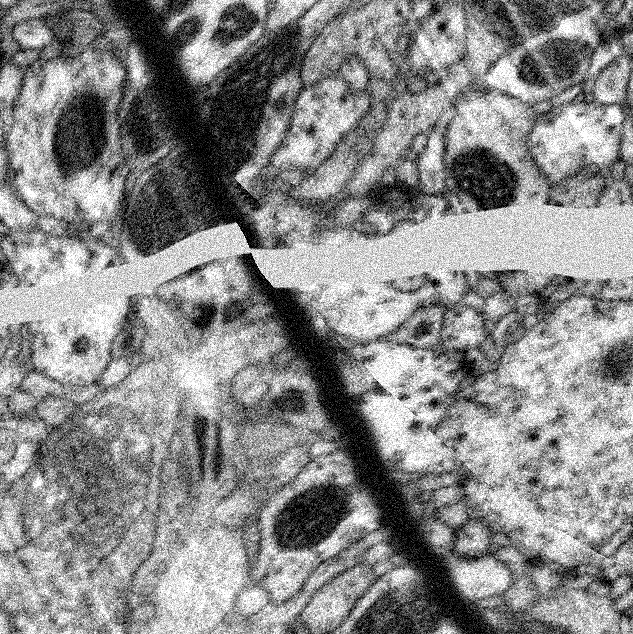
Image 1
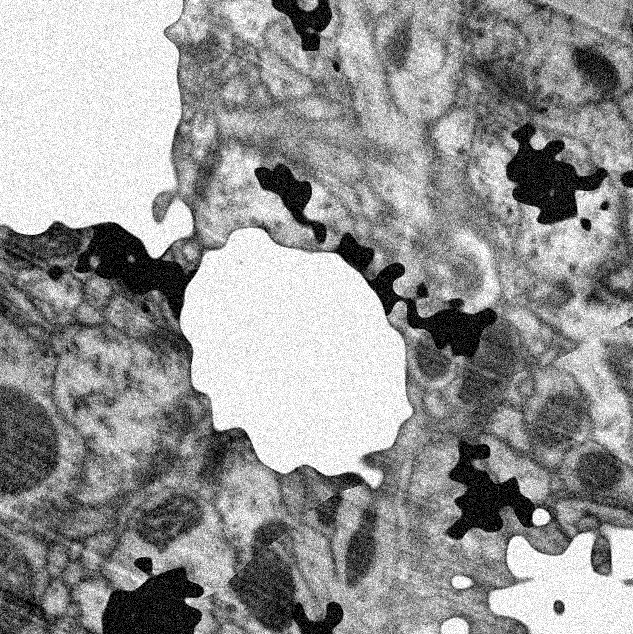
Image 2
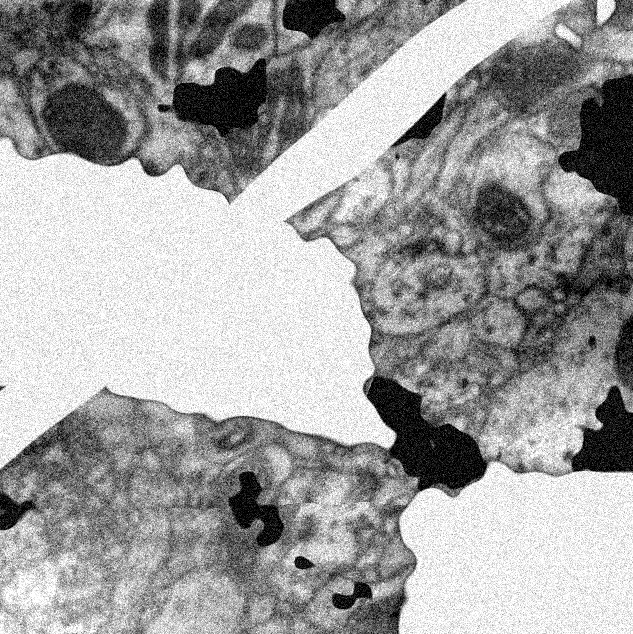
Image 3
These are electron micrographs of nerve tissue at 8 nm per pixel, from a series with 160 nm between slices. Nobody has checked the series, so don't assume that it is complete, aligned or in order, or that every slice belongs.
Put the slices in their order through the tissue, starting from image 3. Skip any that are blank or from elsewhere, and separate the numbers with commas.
3, 1, 2

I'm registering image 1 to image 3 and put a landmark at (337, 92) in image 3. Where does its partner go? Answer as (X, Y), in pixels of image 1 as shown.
(329, 73)

